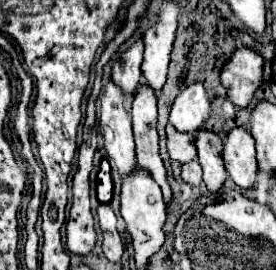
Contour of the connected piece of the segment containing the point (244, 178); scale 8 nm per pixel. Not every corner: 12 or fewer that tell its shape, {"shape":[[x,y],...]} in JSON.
{"shape":[[252,135],[226,137],[222,157],[230,179],[250,189],[258,173]]}

